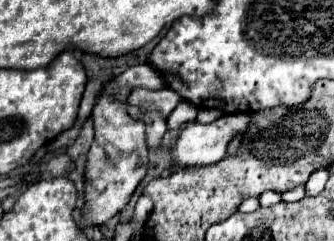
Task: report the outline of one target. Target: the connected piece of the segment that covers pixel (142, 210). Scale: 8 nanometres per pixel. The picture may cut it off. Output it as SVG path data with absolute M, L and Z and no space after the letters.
M141 196L139 202L137 202L137 206L135 206L135 218L137 220L145 220L149 216L151 208L153 208L153 200L149 196Z

